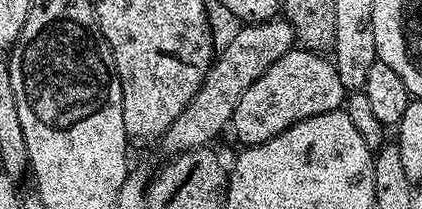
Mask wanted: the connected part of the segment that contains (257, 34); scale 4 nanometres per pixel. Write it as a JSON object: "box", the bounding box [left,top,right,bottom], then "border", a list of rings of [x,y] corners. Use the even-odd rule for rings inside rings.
{"box":[160,19,295,155],"border":[[[271,19],[269,21],[255,21],[241,26],[242,30],[227,43],[221,46],[220,52],[214,58],[206,73],[200,91],[184,107],[184,111],[173,121],[160,138],[160,144],[166,155],[187,153],[193,149],[207,148],[222,133],[222,128],[229,126],[234,119],[234,109],[240,103],[240,95],[252,87],[260,75],[276,59],[295,48],[294,28],[285,19]]]}

